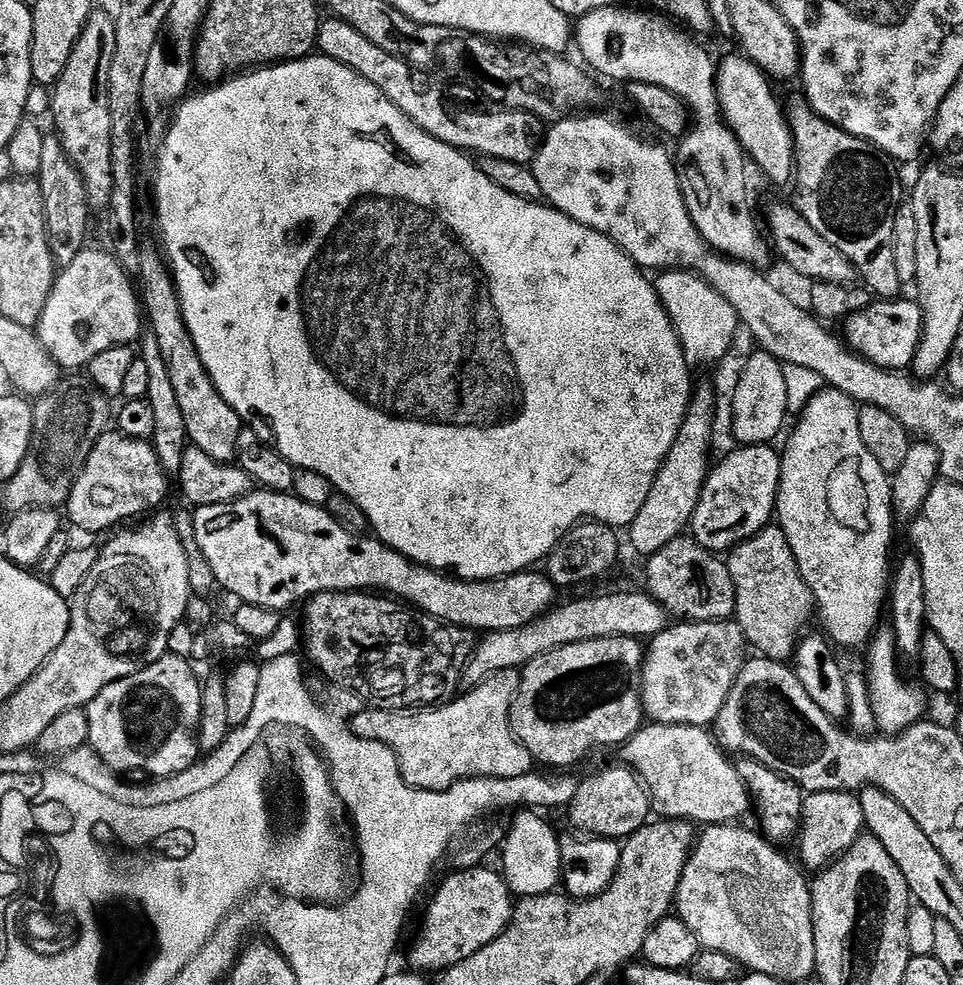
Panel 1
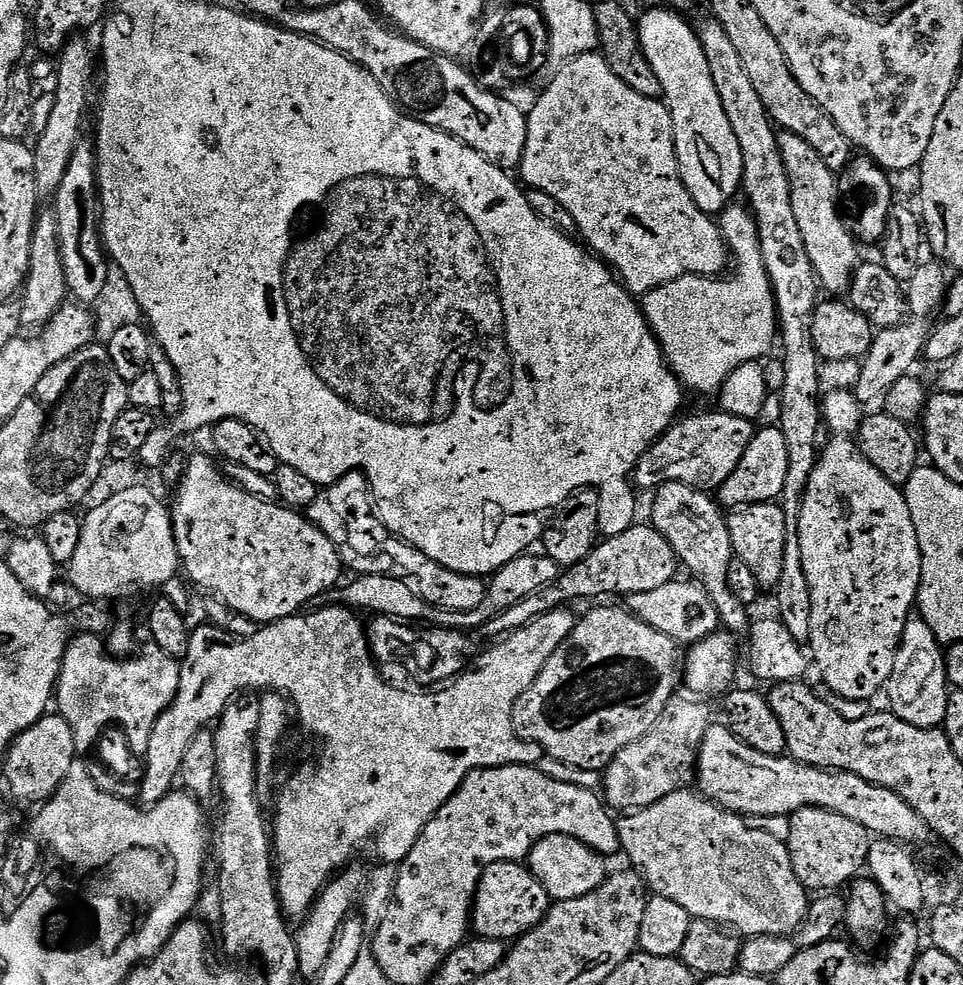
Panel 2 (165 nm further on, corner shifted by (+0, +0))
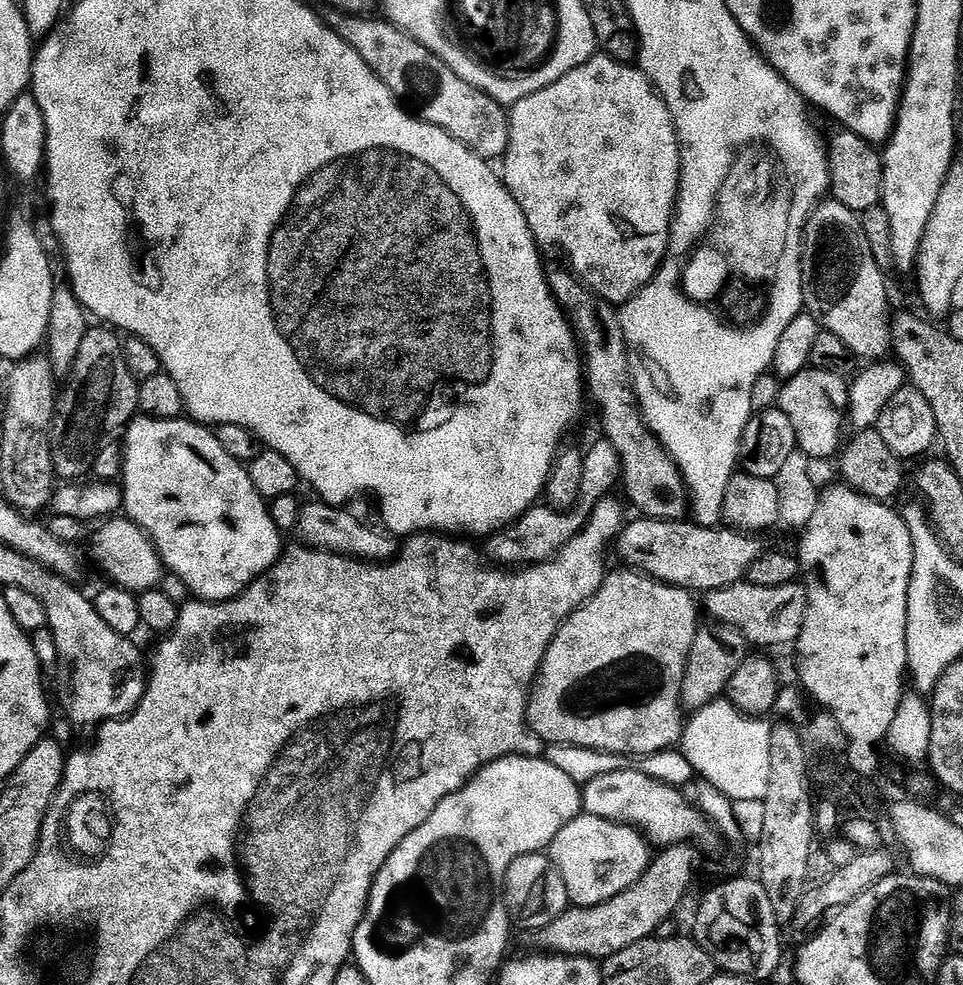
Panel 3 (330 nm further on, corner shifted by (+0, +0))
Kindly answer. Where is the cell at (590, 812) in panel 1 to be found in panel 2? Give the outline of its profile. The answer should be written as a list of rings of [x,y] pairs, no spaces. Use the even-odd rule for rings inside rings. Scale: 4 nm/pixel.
[[[691,694],[673,696],[666,710],[662,710],[662,718],[654,722],[646,735],[638,738],[638,742],[630,742],[626,750],[618,750],[602,776],[602,796],[604,792],[603,799],[609,809],[627,814],[654,806],[654,802],[662,802],[662,798],[681,791],[687,785],[684,783],[693,779],[704,735],[714,720],[704,704],[707,703],[703,699]]]

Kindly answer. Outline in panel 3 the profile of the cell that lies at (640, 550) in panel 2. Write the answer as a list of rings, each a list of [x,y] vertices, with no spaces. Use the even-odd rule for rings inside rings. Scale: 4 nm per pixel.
[[[636,518],[618,537],[620,556],[634,572],[643,572],[653,580],[672,584],[675,588],[687,588],[693,594],[716,592],[731,584],[741,583],[744,576],[753,571],[762,545],[757,537],[733,530],[728,526],[702,528],[697,523],[672,520]]]

